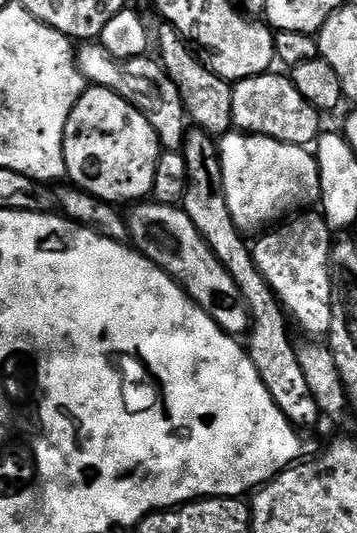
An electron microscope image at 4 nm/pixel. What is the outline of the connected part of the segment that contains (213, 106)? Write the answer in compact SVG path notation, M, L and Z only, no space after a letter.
M166 24L160 25L160 27L157 58L158 61L162 62L167 75L173 80L173 84L177 84L177 92L181 92L181 100L183 107L187 110L188 119L198 129L204 130L212 136L232 133L235 124L233 120L232 83L217 76L204 59L202 62L198 58L200 55L192 49L187 39L177 32L177 28Z

